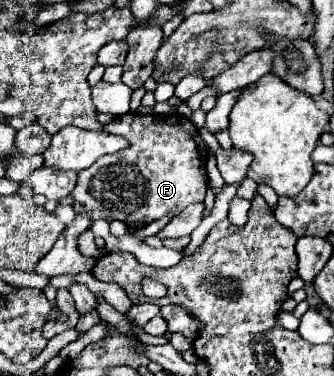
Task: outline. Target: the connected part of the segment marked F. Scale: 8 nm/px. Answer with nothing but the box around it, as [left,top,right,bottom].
[71,114,207,226]

